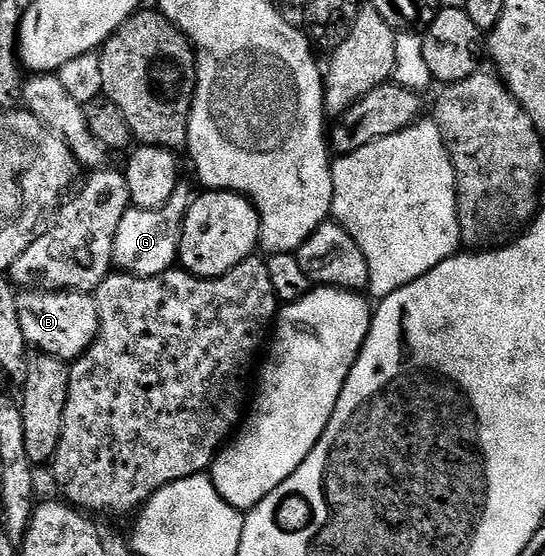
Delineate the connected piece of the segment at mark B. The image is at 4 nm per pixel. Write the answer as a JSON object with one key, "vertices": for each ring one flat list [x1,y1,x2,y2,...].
{"vertices":[[27,289,20,292,17,299,17,319,21,319,21,331,25,331,25,339,32,350,48,353,68,363,77,360,99,334,99,312,95,298,90,293]]}

